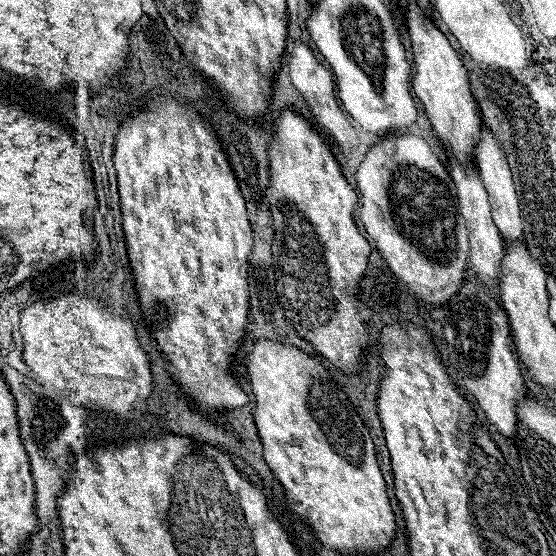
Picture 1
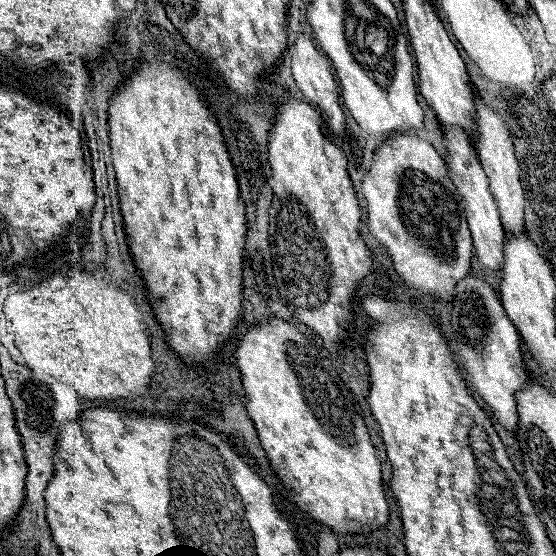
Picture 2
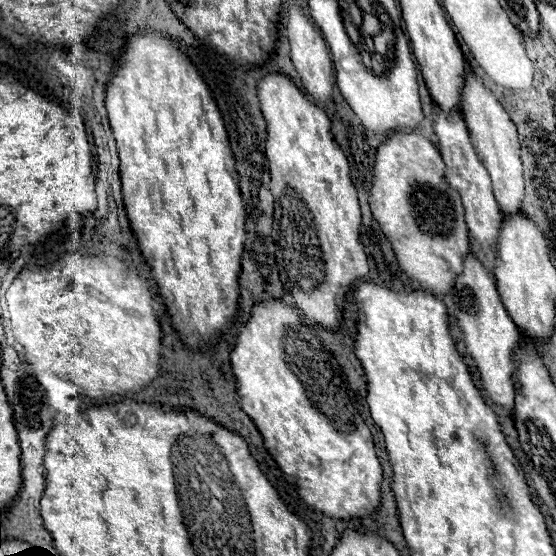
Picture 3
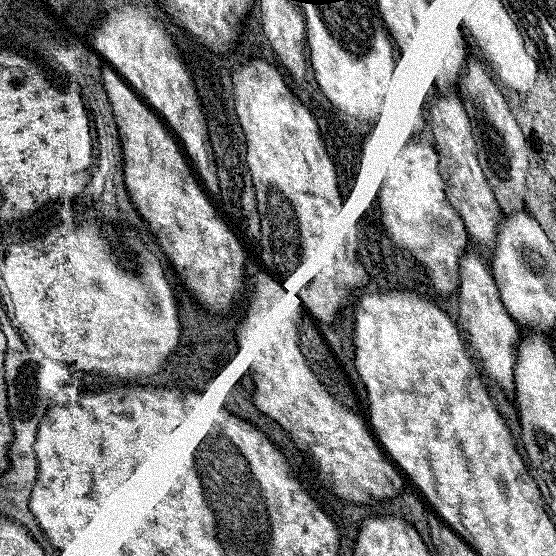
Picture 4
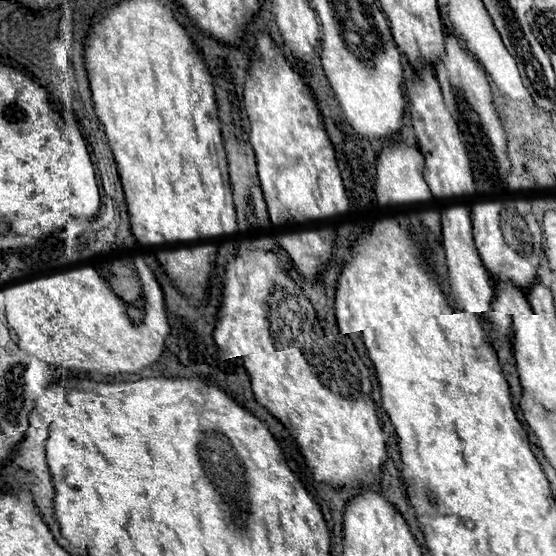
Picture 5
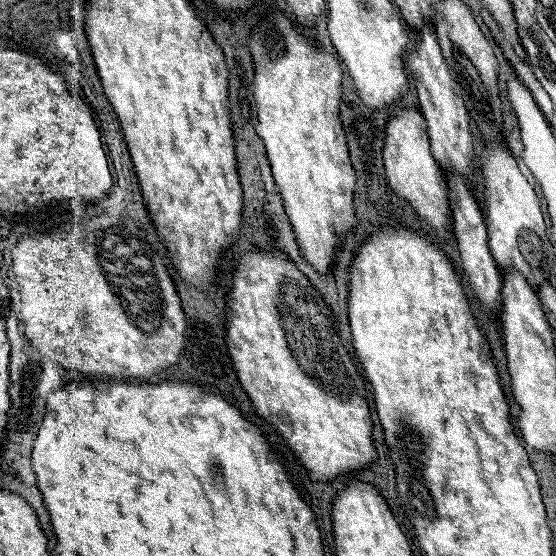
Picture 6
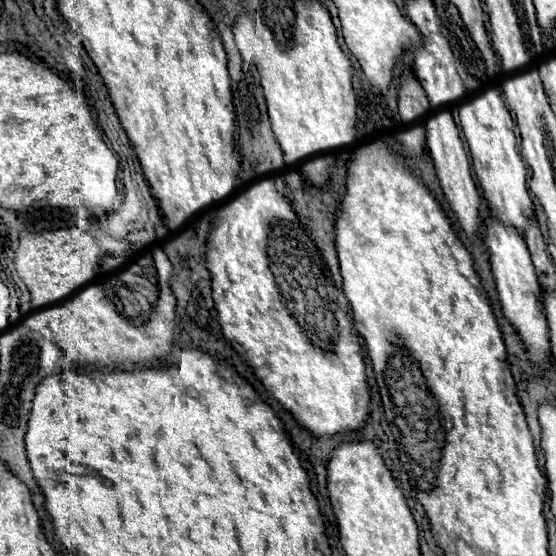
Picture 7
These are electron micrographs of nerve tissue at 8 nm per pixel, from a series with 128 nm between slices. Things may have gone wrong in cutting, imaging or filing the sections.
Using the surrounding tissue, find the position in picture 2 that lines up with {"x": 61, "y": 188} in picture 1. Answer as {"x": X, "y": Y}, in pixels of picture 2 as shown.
{"x": 56, "y": 181}

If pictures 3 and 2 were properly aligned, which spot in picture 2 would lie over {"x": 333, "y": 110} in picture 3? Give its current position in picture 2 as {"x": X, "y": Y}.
{"x": 333, "y": 110}

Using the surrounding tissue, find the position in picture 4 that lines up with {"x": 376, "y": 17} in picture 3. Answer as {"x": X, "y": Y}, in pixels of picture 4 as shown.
{"x": 353, "y": 8}

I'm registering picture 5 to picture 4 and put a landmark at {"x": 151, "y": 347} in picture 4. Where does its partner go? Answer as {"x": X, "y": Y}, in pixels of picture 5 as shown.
{"x": 131, "y": 349}

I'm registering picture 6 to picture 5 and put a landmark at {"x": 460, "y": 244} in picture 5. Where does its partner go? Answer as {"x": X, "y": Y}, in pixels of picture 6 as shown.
{"x": 475, "y": 260}

